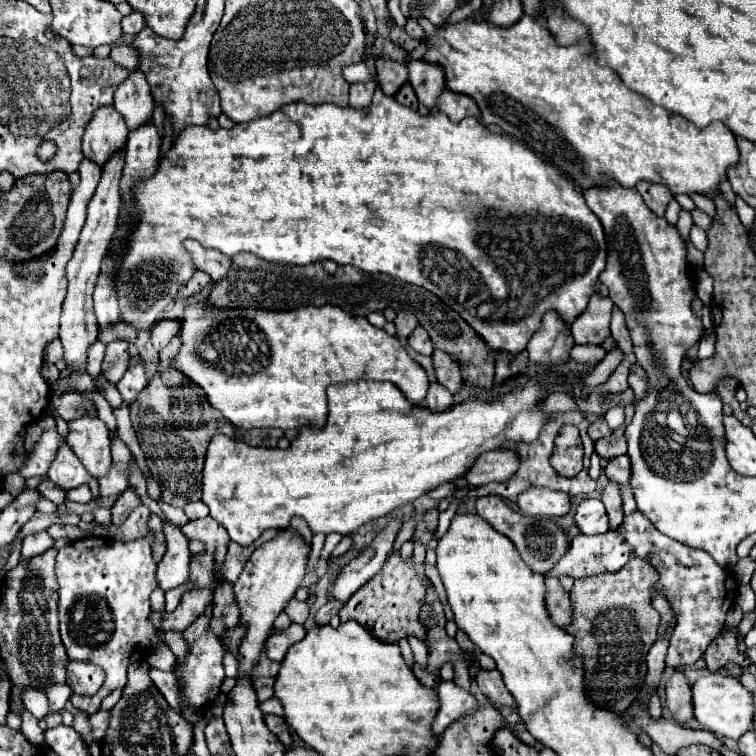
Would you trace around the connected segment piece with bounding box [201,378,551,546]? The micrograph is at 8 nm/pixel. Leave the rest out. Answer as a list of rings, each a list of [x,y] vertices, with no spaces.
[[[529,378],[525,386],[519,388],[511,388],[507,394],[503,394],[503,398],[493,398],[493,400],[481,400],[481,398],[469,398],[461,404],[453,404],[449,410],[445,412],[433,412],[429,408],[423,406],[413,406],[405,394],[391,382],[371,382],[371,380],[359,380],[359,382],[345,382],[345,384],[337,384],[337,386],[329,386],[327,388],[327,400],[329,400],[329,414],[327,414],[327,424],[325,426],[301,426],[297,438],[289,444],[289,448],[281,450],[281,448],[263,448],[263,446],[249,446],[241,440],[233,440],[225,434],[215,434],[209,442],[207,454],[205,454],[205,466],[203,466],[203,486],[201,486],[201,500],[209,506],[209,516],[213,520],[217,520],[227,532],[229,538],[241,546],[249,546],[251,542],[255,542],[263,530],[267,528],[289,528],[291,518],[301,516],[307,526],[313,530],[313,534],[321,532],[321,534],[329,534],[329,532],[339,532],[339,534],[351,534],[357,528],[361,528],[363,524],[383,518],[389,512],[393,512],[395,508],[401,508],[407,502],[413,502],[425,494],[429,494],[431,490],[435,490],[437,486],[445,484],[445,482],[453,482],[457,478],[465,478],[465,474],[471,470],[473,462],[477,460],[477,456],[481,456],[487,450],[495,450],[501,448],[505,442],[513,442],[513,444],[531,444],[539,438],[539,432],[543,430],[543,426],[551,420],[549,414],[541,408],[543,402],[547,400],[551,386],[541,384],[537,378]]]

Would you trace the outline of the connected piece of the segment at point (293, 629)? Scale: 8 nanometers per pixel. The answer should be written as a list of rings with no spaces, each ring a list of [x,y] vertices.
[[[291,622],[289,628],[285,628],[285,630],[273,630],[271,636],[265,642],[265,654],[267,654],[267,658],[275,660],[275,662],[281,662],[281,658],[285,656],[285,650],[293,642],[301,640],[303,636],[305,636],[305,628],[295,624],[295,622]]]

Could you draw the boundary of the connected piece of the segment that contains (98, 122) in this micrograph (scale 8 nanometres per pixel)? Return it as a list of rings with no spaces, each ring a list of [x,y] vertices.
[[[99,106],[93,112],[93,118],[85,126],[83,134],[83,154],[97,162],[99,166],[105,164],[105,158],[127,140],[127,126],[115,106]]]

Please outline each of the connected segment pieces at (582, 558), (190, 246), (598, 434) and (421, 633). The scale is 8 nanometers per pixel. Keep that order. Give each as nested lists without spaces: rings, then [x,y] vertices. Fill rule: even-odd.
[[[637,510],[625,516],[623,526],[619,526],[617,530],[595,536],[575,536],[567,554],[557,562],[553,570],[545,574],[545,578],[585,578],[601,572],[615,572],[631,558],[645,558],[659,572],[659,582],[655,590],[663,590],[677,612],[677,626],[669,640],[667,666],[677,668],[685,664],[695,664],[705,654],[713,638],[717,638],[725,628],[725,616],[733,606],[733,594],[737,592],[735,578],[731,572],[717,566],[717,562],[713,562],[713,558],[705,554],[705,550],[691,548],[661,534]]]
[[[193,240],[185,242],[185,248],[193,256],[193,262],[195,262],[197,270],[207,272],[215,282],[225,278],[227,272],[231,270],[231,258],[217,252],[217,250],[207,250],[207,248],[203,248],[201,244],[197,244]]]
[[[603,420],[593,422],[591,428],[589,428],[589,436],[591,436],[593,440],[597,440],[597,438],[605,438],[605,436],[609,436],[609,434],[611,434],[611,430],[607,428],[607,424],[605,424]]]
[[[391,552],[385,568],[375,578],[371,578],[371,582],[359,588],[351,596],[351,600],[345,602],[339,616],[345,616],[345,620],[355,620],[363,624],[365,630],[371,632],[381,642],[397,644],[401,638],[409,638],[409,636],[425,640],[425,626],[419,620],[423,602],[425,602],[425,586],[417,578],[413,564],[403,562],[397,552]]]

